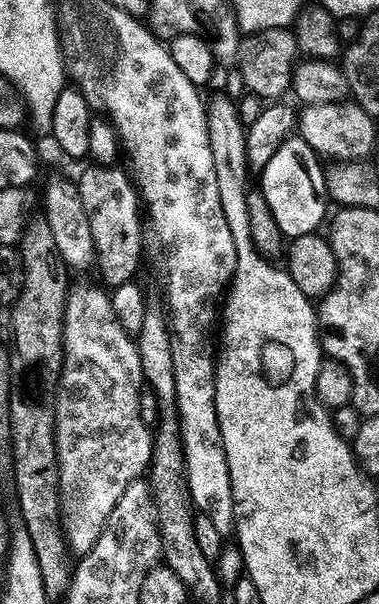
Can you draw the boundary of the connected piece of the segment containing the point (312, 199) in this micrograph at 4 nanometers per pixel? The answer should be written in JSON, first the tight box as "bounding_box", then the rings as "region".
{"bounding_box":[258,135,330,238],"region":[[[290,135],[280,144],[270,163],[266,163],[266,167],[258,175],[258,181],[259,192],[266,203],[270,203],[270,211],[285,238],[317,232],[324,216],[325,221],[329,216],[330,198],[324,182],[324,165],[321,158],[299,135]]]}

